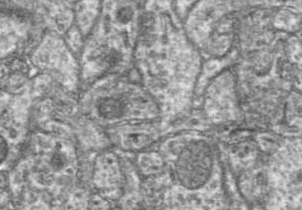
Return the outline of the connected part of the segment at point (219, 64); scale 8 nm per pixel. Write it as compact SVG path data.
M234 45L223 57L206 55L195 85L194 108L201 108L204 92L211 80L225 70L232 70L239 60L239 50Z

